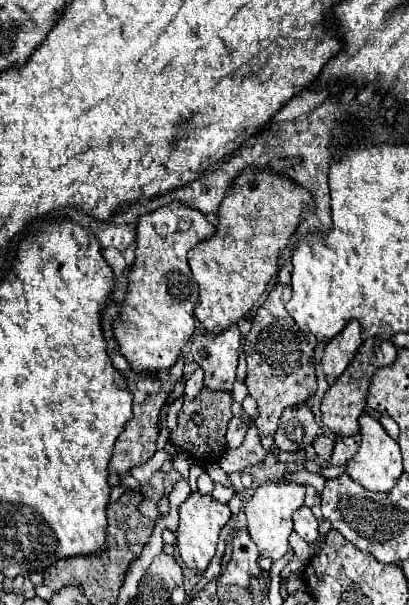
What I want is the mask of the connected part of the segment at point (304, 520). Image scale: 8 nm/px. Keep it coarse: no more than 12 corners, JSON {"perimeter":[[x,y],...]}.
{"perimeter":[[301,506],[293,514],[293,528],[307,542],[315,542],[317,518]]}

